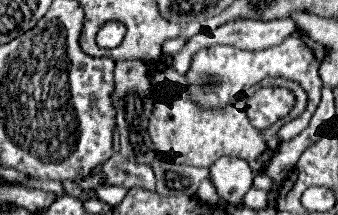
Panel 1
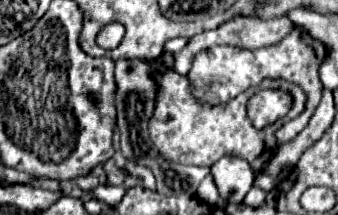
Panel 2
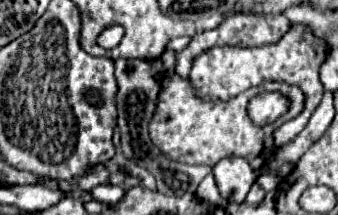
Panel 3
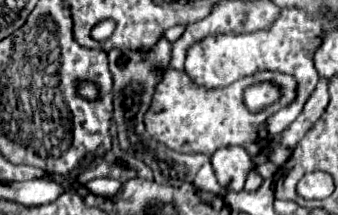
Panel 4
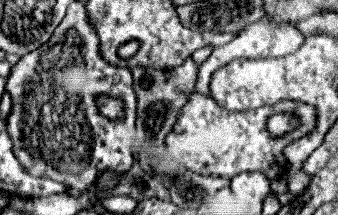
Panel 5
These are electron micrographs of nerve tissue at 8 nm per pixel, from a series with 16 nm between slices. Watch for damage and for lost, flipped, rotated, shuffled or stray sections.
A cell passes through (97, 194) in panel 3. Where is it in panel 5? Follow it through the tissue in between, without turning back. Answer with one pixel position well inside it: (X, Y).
(121, 205)

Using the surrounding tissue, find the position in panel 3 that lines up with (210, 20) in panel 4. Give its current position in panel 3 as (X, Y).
(218, 31)

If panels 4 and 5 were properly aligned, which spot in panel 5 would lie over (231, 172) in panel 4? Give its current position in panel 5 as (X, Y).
(249, 197)

